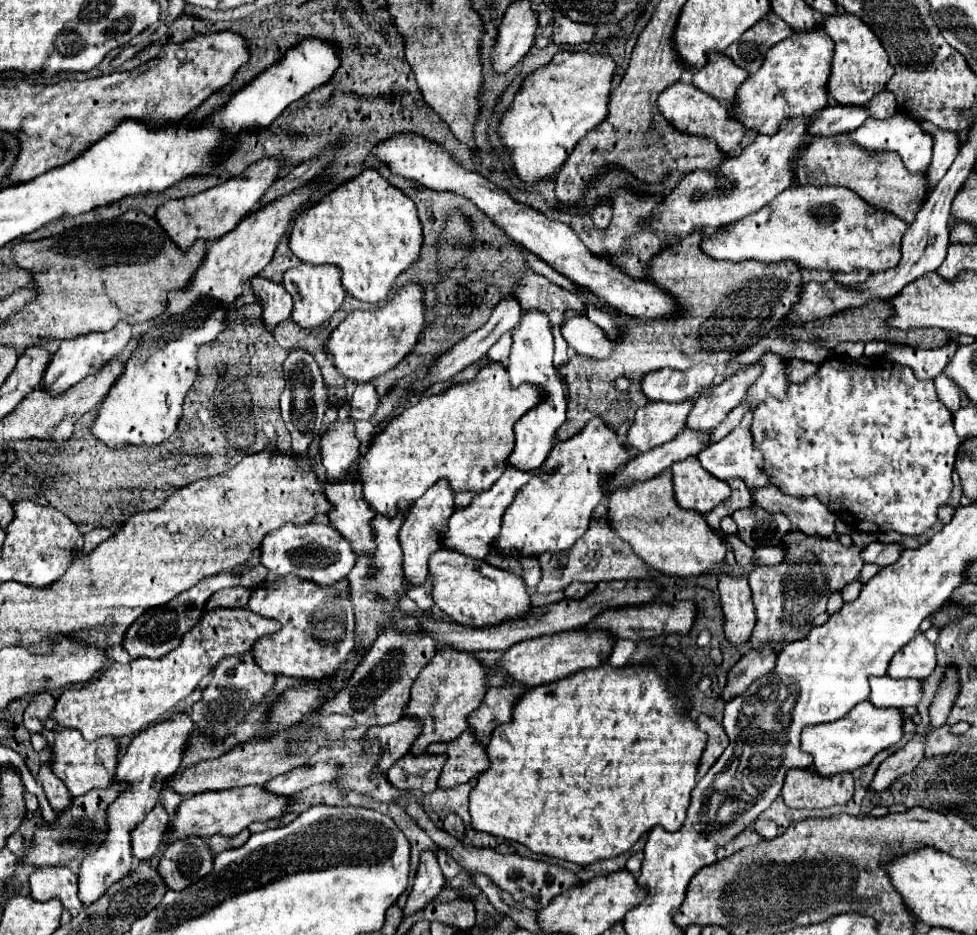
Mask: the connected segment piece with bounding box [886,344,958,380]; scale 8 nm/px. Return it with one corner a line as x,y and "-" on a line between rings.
956,344
942,346
938,350
918,350
908,346
886,350
886,356
894,362
912,368
918,380
934,380
944,370
944,364
948,364
948,358
952,358
952,352
956,352
956,348
958,348

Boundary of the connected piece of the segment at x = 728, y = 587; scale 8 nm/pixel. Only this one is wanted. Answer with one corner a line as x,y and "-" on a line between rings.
718,576
718,590
724,608
724,634
726,640
734,646
746,644
752,636
756,616
754,604
748,588
748,578
744,576

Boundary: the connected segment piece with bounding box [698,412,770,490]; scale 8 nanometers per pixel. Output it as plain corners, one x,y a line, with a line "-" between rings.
748,412
742,422
726,436
722,438
720,442
704,448
700,454
698,454
698,460
702,462
702,466
718,476
720,480
728,480
728,478
740,478
746,482
746,486
750,490
758,490
758,488
764,488
770,484
770,476
764,472
764,462
762,462
762,454
760,450
754,446
752,442
752,432
750,432
750,426
752,426
752,412

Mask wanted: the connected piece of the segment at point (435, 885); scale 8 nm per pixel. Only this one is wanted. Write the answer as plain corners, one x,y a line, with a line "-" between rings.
422,852
420,868
412,892
408,896
408,902
404,906
404,918
410,918
416,912
424,910
440,894
442,888
444,888
444,874
438,866
434,852

